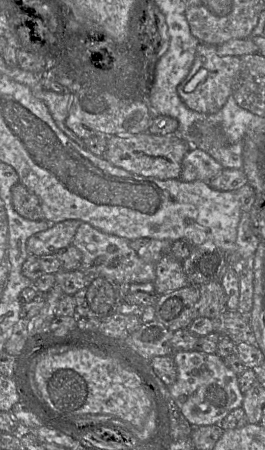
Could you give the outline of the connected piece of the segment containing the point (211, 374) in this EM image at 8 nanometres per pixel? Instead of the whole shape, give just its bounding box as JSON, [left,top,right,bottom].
[168,350,242,427]

